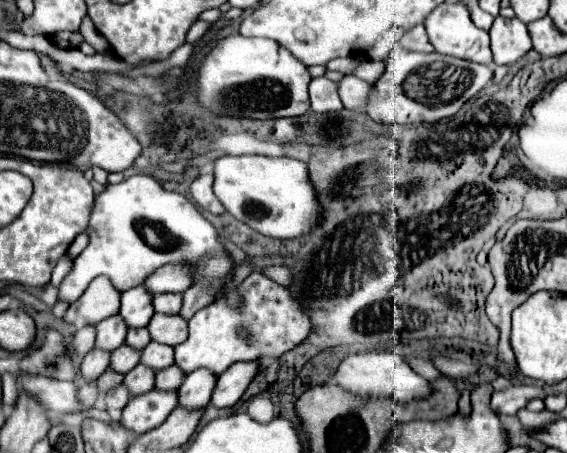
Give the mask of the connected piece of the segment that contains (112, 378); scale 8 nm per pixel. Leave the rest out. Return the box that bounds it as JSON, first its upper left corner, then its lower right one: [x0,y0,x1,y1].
[96,368,124,393]

